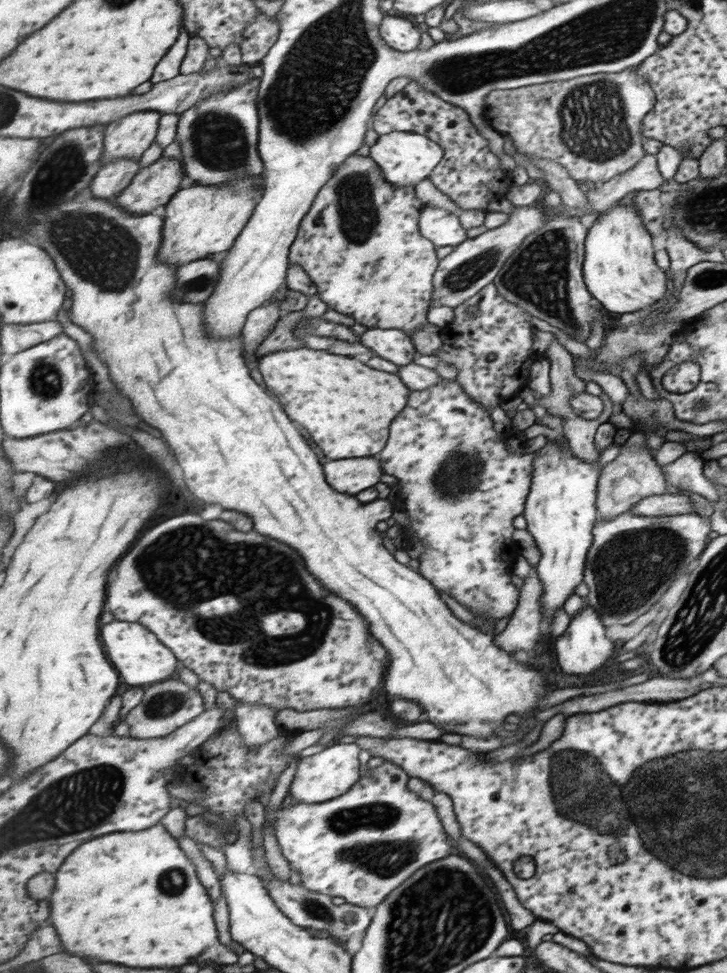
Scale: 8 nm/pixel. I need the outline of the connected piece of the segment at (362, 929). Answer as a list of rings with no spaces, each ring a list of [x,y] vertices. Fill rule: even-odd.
[[[265,849],[265,863],[269,868],[269,873],[272,875],[271,880],[264,880],[270,895],[274,898],[275,904],[282,909],[282,912],[286,914],[287,917],[291,918],[291,921],[298,926],[309,929],[312,928],[317,931],[327,931],[329,936],[337,942],[343,942],[346,944],[351,941],[353,937],[366,933],[368,928],[377,914],[377,907],[367,909],[362,907],[357,907],[353,904],[345,903],[341,906],[335,906],[331,896],[328,894],[321,894],[320,892],[313,892],[311,889],[307,889],[302,881],[299,885],[293,885],[289,882],[289,879],[282,880],[282,877],[276,876],[273,871],[271,864],[268,864],[268,857],[266,856]]]

